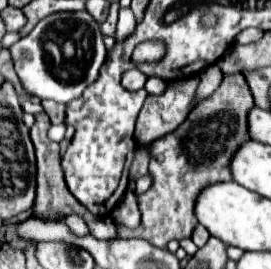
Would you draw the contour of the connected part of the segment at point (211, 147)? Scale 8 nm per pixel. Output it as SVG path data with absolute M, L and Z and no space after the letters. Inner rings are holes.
M242 74L224 76L218 90L198 102L188 118L170 134L148 144L152 188L138 196L142 222L136 230L118 228L118 238L142 238L158 248L166 248L170 240L190 238L198 226L194 214L196 200L204 188L218 182L230 182L230 164L238 148L250 140L248 112L254 108L250 86Z

